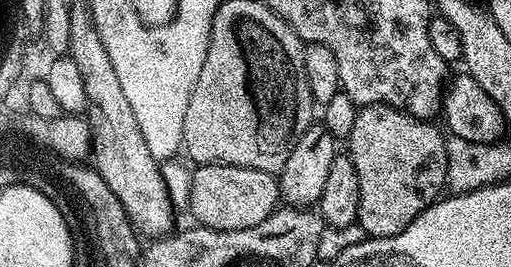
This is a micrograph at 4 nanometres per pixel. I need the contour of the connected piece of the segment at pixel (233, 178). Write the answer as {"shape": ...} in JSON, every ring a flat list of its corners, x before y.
{"shape":[[223,162,199,165,191,176,188,210,194,213,194,222,213,230,239,230,260,224,280,206,277,177,269,170,247,166,229,166]]}

